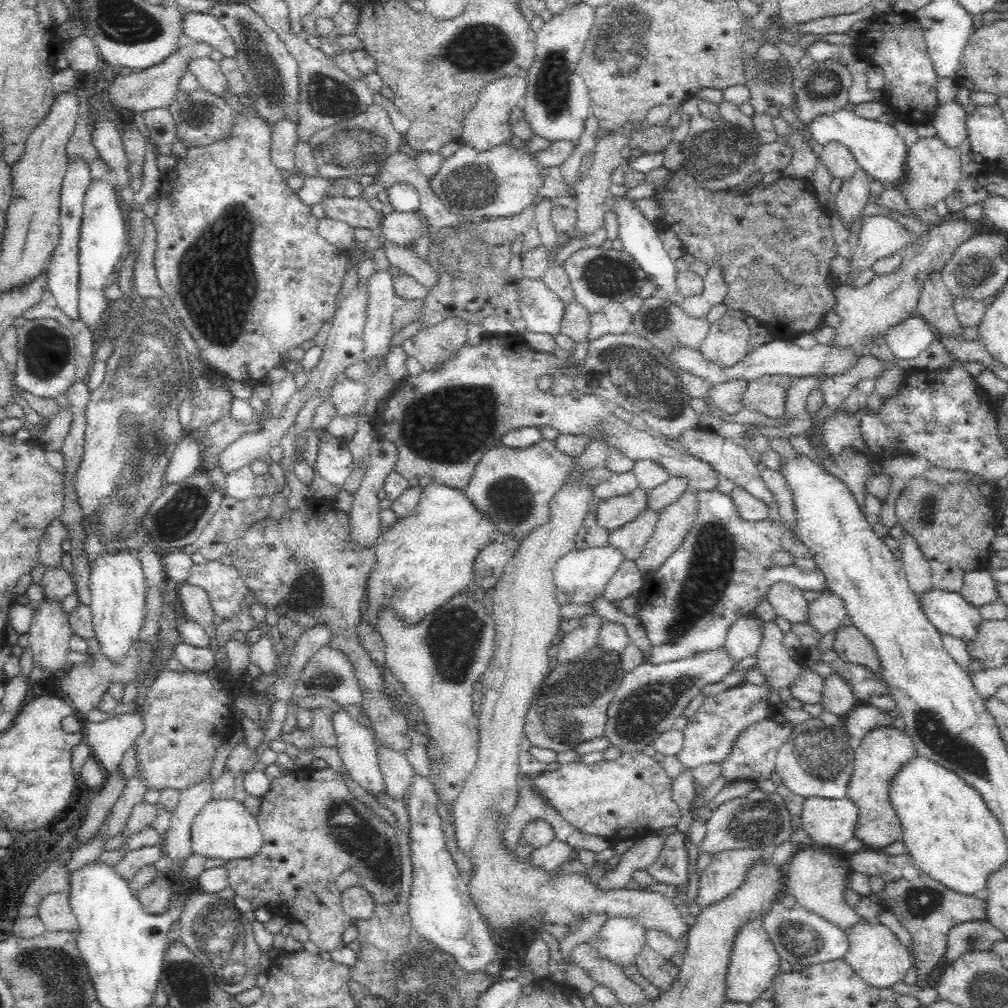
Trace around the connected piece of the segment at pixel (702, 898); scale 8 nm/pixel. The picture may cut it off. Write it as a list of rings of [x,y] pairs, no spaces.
[[[738,848],[712,854],[707,871],[699,878],[698,895],[695,901],[701,906],[710,906],[728,896],[744,882],[748,864],[761,859],[763,849]]]

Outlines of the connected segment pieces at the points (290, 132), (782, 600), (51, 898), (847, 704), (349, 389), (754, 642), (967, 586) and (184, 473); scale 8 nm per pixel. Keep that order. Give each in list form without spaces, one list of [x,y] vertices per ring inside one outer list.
[[[280,120],[274,125],[271,134],[271,158],[279,170],[297,173],[294,148],[300,140],[297,136],[297,124],[288,120]]]
[[[775,583],[767,592],[766,600],[772,607],[774,611],[776,611],[777,616],[781,616],[782,618],[790,621],[790,623],[804,623],[807,620],[807,616],[809,614],[808,608],[809,604],[803,598],[803,592],[798,588],[787,584],[787,583]]]
[[[69,890],[48,894],[41,900],[37,915],[48,931],[77,932],[78,921],[68,902]]]
[[[837,672],[824,678],[821,703],[823,708],[842,719],[850,710],[858,706],[850,683]]]
[[[346,378],[335,384],[331,390],[331,400],[337,414],[356,414],[367,399],[369,388],[363,380]]]
[[[753,615],[752,618],[744,617],[732,624],[722,647],[728,651],[730,659],[736,664],[740,660],[755,654],[762,638],[759,618],[756,615]]]
[[[983,567],[966,572],[964,576],[964,586],[960,590],[960,595],[978,609],[994,604],[1000,599],[998,582],[994,580],[989,571],[989,568]]]
[[[190,433],[179,440],[174,449],[165,472],[164,485],[184,480],[190,474],[200,470],[202,463],[202,445],[198,443],[198,436]]]

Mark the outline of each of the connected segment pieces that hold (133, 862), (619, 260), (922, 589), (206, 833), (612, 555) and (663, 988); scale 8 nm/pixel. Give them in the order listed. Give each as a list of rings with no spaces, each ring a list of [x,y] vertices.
[[[157,842],[154,845],[143,846],[139,849],[129,850],[124,854],[120,862],[113,867],[119,875],[124,877],[134,893],[137,892],[137,887],[134,879],[134,874],[146,864],[154,864],[158,862],[160,857],[164,856],[164,844]]]
[[[608,244],[580,248],[563,262],[562,267],[575,294],[575,301],[582,304],[590,314],[600,312],[610,301],[624,302],[630,296],[637,296],[641,286],[648,281],[646,273],[628,253],[616,251]]]
[[[904,532],[899,549],[902,551],[900,562],[906,572],[909,588],[918,596],[934,589],[930,564],[922,555],[916,540]]]
[[[236,798],[209,800],[192,820],[191,851],[193,854],[227,860],[250,858],[260,850],[262,840],[263,835],[254,815]]]
[[[612,546],[580,550],[576,549],[557,560],[553,569],[553,578],[560,605],[592,603],[596,596],[604,593],[605,585],[619,570],[624,561],[622,552]]]
[[[644,947],[639,952],[636,965],[642,976],[658,989],[658,996],[664,995],[680,974],[680,966],[660,956],[650,947]]]

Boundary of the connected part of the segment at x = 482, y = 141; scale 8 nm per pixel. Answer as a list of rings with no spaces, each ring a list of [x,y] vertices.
[[[510,76],[510,78],[502,78],[486,84],[484,90],[480,92],[480,98],[478,98],[475,108],[463,121],[461,137],[464,139],[465,145],[469,145],[476,151],[484,152],[496,145],[515,143],[516,138],[512,133],[512,125],[510,125],[510,114],[517,105],[523,103],[526,90],[526,77]]]

